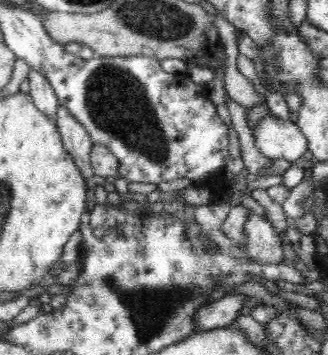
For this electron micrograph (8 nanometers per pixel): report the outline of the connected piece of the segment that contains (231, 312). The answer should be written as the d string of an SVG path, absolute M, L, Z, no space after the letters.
M230 292L219 301L211 302L207 307L201 308L192 319L196 324L196 331L236 324L238 312L248 299L246 295L235 295Z

